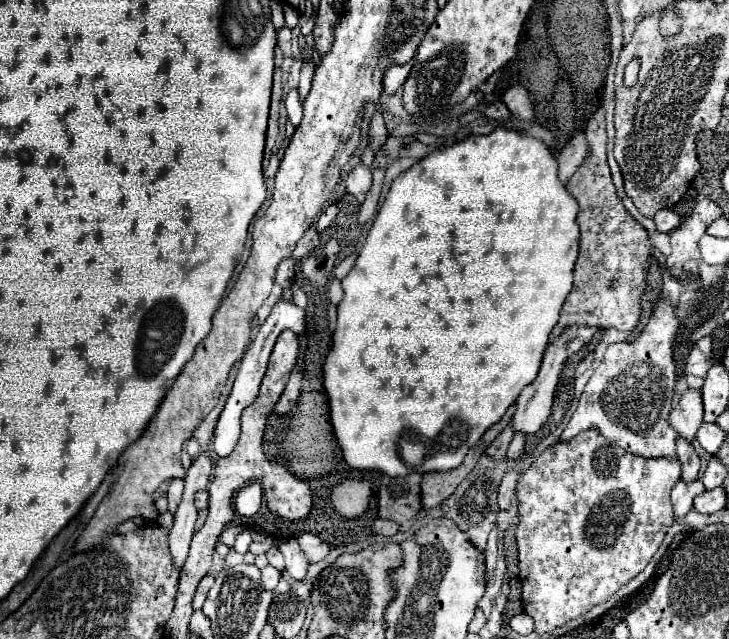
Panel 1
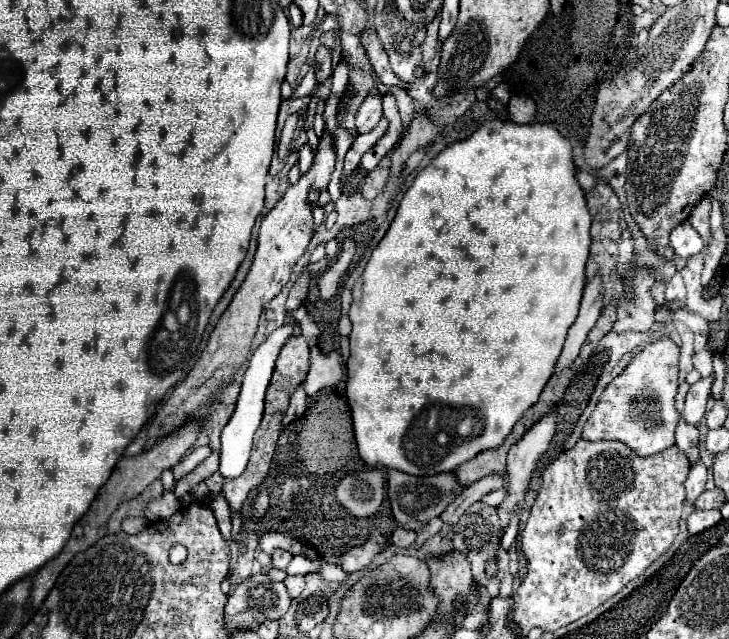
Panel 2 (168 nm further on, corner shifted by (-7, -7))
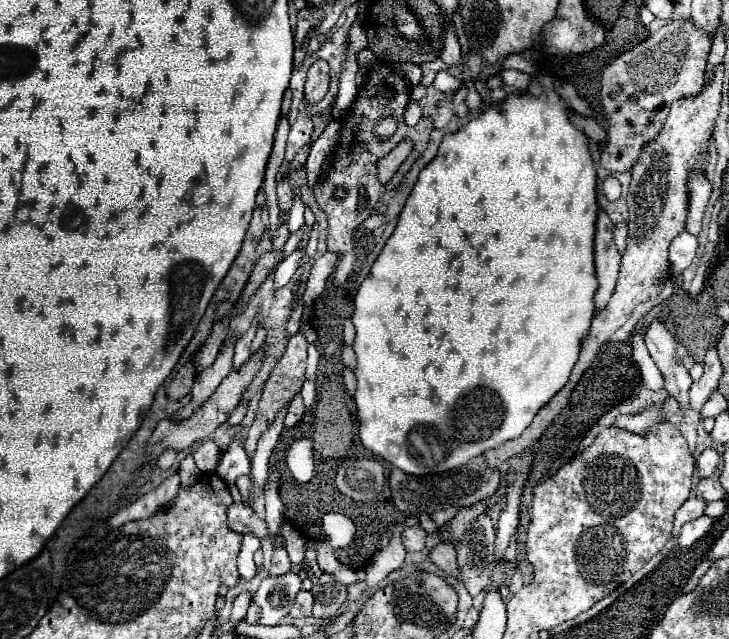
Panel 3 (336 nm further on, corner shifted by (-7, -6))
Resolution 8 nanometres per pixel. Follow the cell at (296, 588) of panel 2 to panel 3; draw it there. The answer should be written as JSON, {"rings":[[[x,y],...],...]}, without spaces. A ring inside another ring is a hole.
{"rings":[[[300,591],[298,597],[296,597],[296,603],[290,611],[290,617],[294,619],[302,619],[302,617],[310,617],[312,615],[312,605],[314,605],[314,599],[308,591]]]}

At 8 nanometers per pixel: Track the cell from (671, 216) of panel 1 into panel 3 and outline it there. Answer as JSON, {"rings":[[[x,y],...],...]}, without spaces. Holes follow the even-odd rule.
{"rings":[[[682,231],[672,243],[670,243],[670,251],[668,251],[668,259],[670,259],[670,273],[672,275],[680,275],[696,257],[696,249],[698,249],[698,239],[686,231]]]}

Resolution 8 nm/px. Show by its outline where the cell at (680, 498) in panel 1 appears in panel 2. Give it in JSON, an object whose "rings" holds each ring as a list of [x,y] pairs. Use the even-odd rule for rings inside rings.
{"rings":[[[696,462],[690,468],[688,480],[686,480],[686,502],[694,504],[694,500],[704,492],[704,484],[706,484],[706,466],[702,462]]]}

